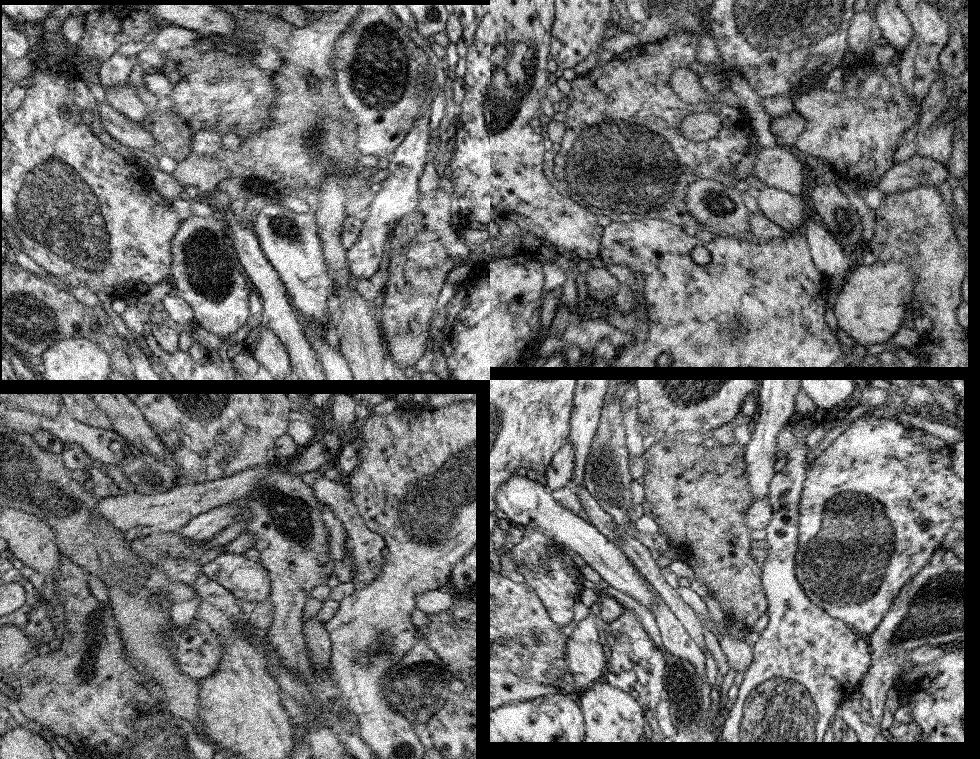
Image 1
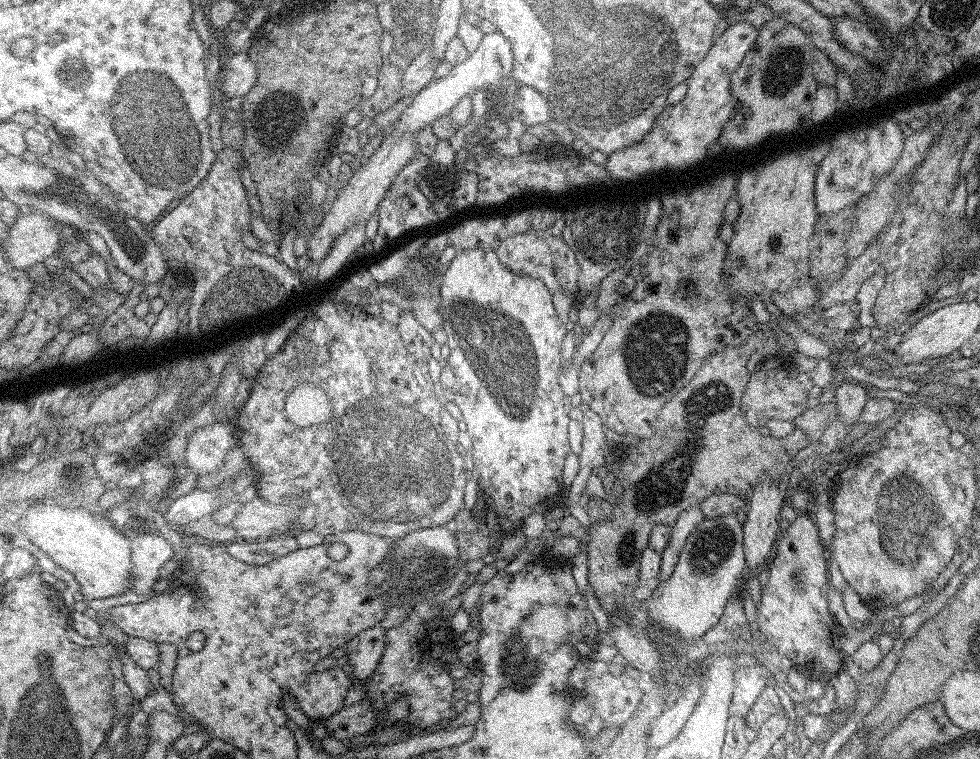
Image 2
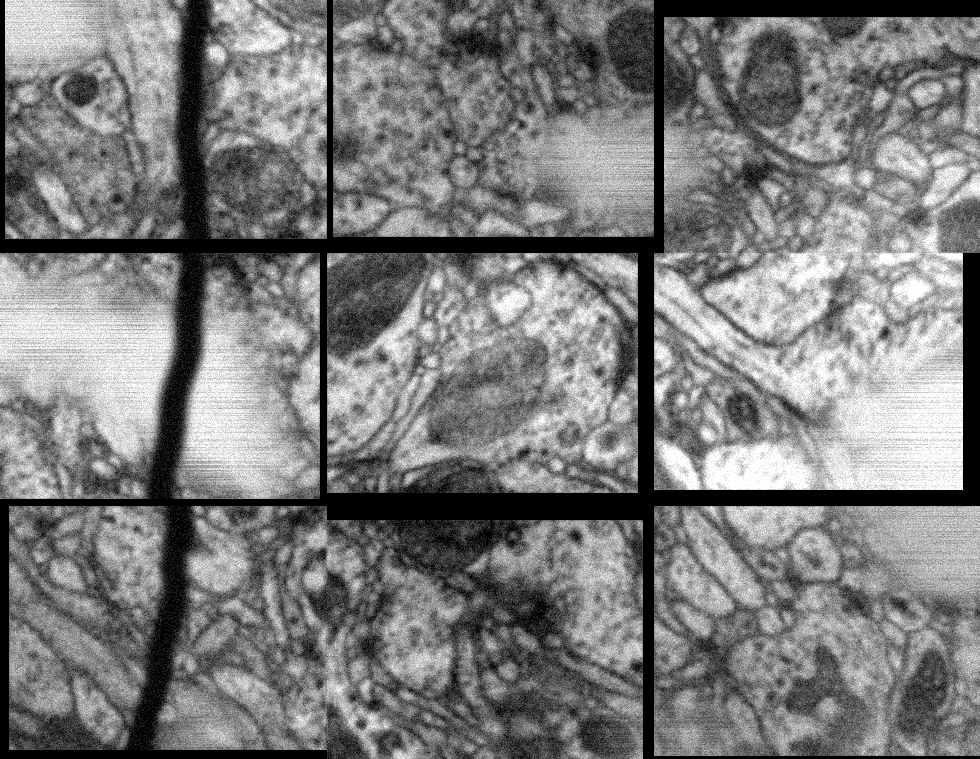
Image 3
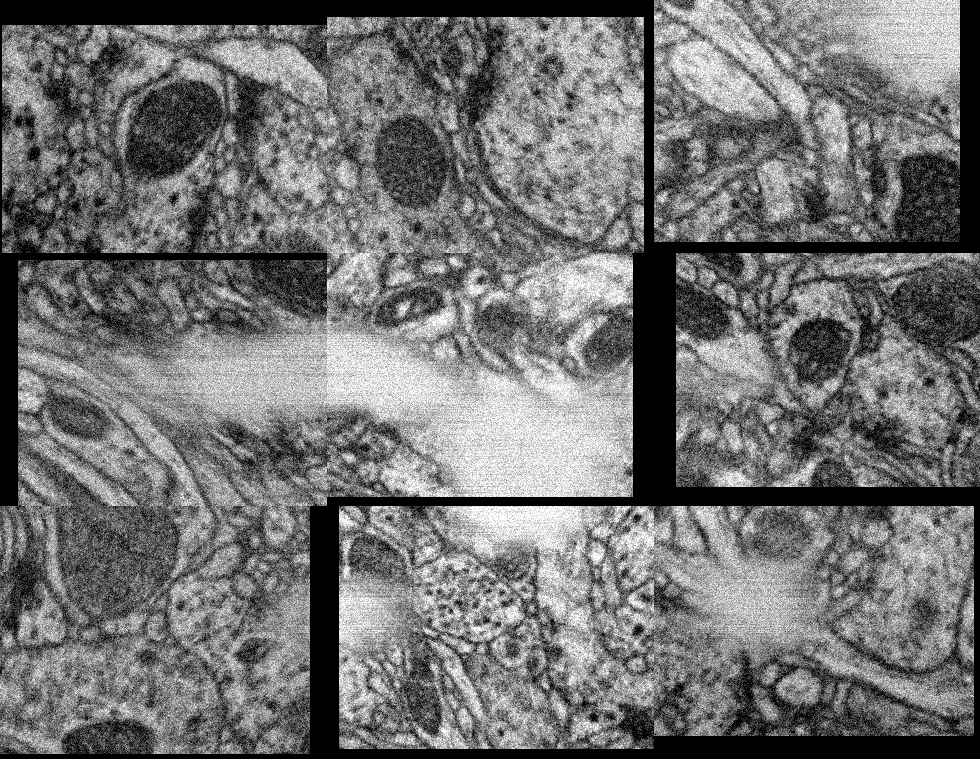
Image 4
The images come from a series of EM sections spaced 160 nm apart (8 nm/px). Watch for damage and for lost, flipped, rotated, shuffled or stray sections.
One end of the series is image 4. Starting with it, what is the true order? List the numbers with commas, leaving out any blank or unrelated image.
4, 3, 2, 1

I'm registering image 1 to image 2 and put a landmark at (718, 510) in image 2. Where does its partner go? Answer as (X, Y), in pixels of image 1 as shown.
(283, 210)

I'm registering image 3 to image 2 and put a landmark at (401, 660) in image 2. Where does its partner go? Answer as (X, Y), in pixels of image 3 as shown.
(430, 617)

